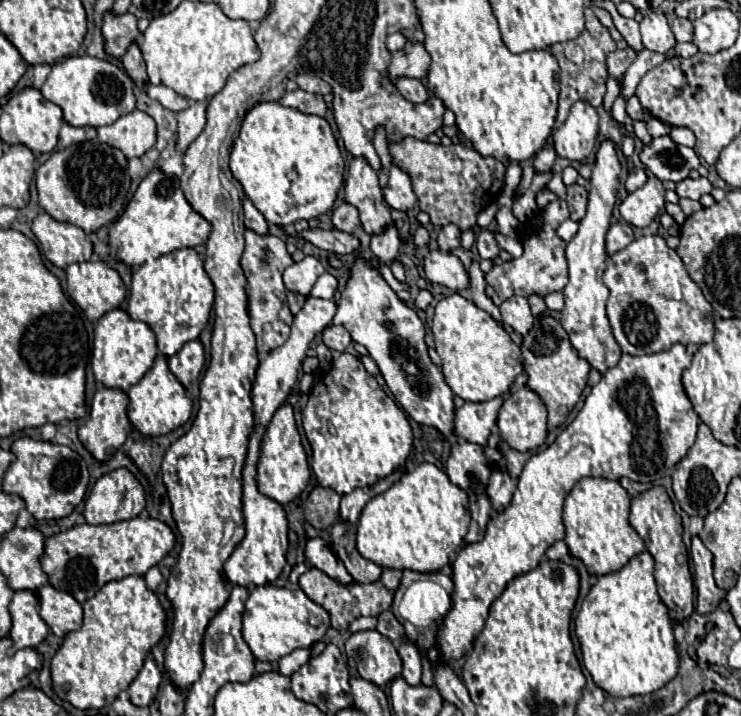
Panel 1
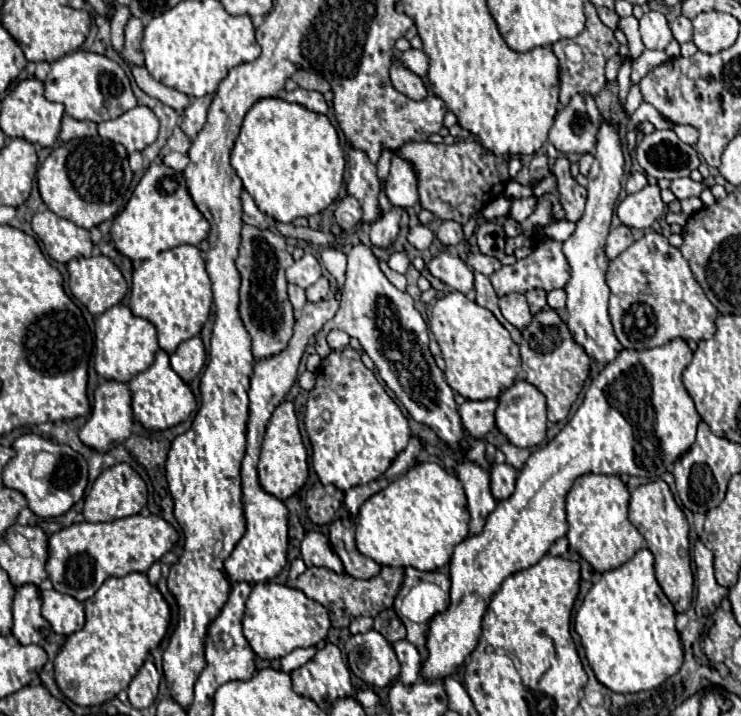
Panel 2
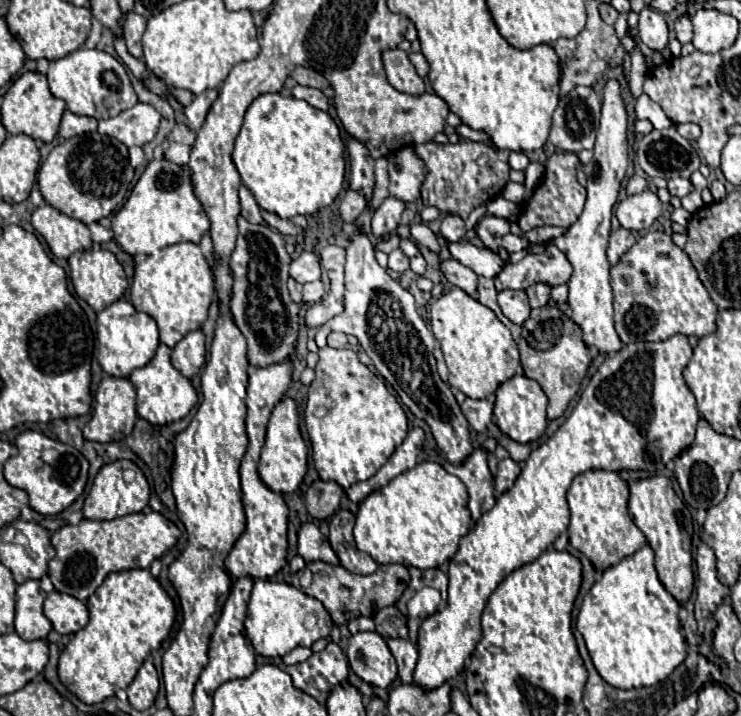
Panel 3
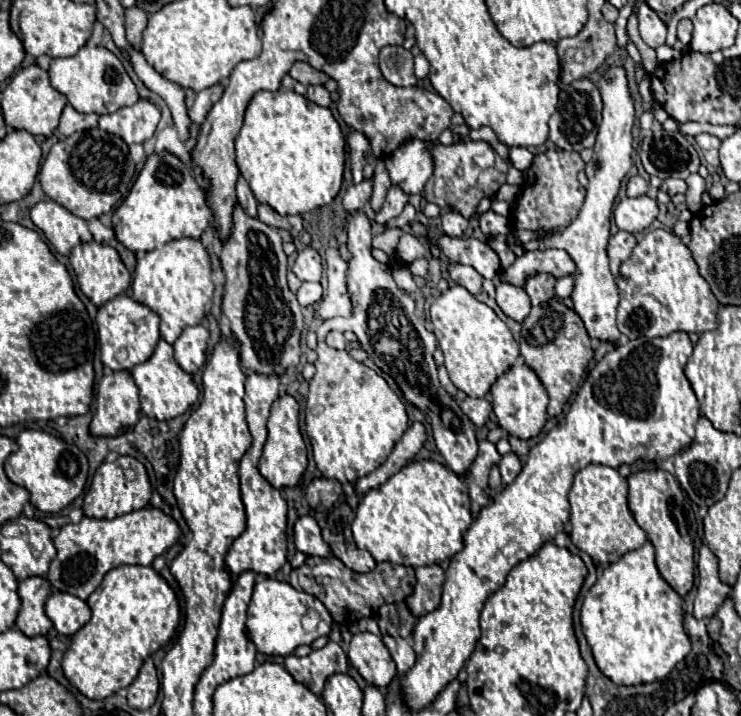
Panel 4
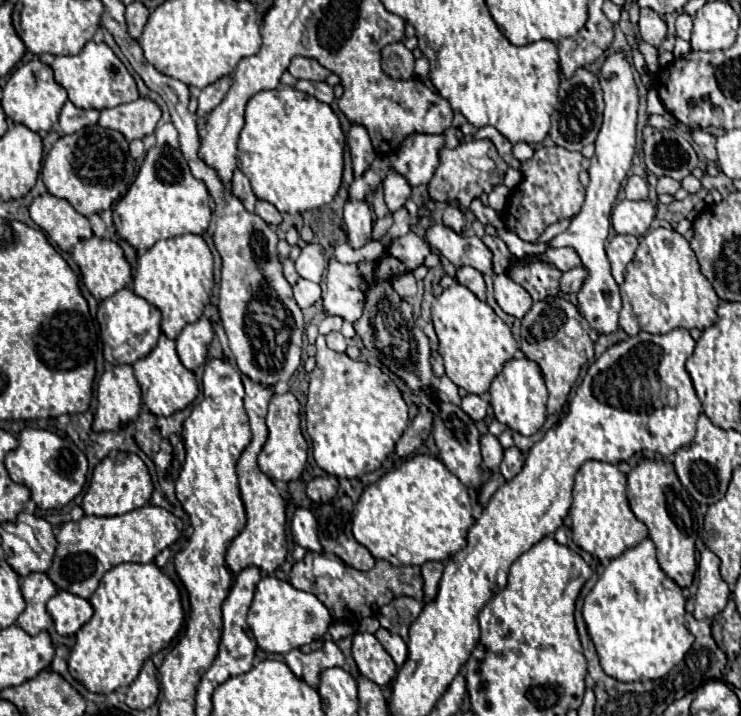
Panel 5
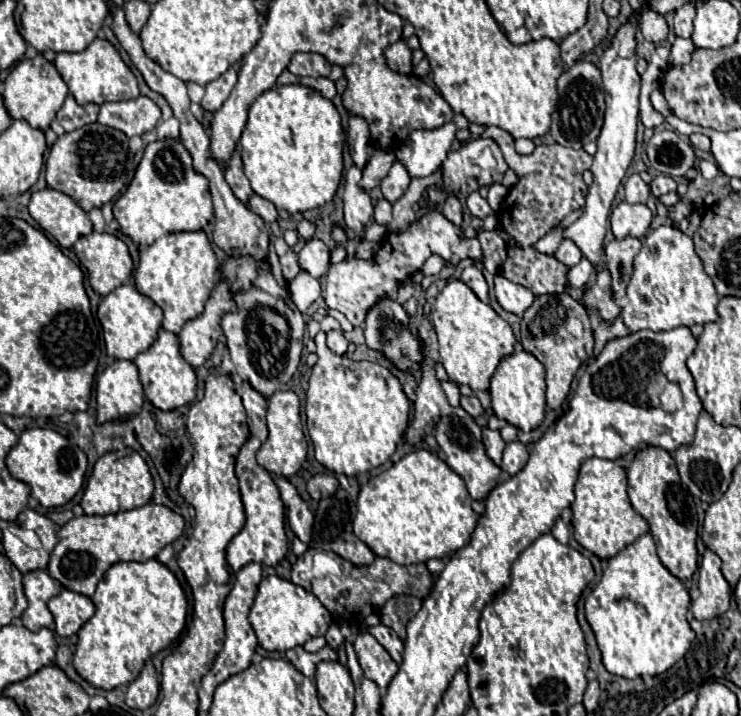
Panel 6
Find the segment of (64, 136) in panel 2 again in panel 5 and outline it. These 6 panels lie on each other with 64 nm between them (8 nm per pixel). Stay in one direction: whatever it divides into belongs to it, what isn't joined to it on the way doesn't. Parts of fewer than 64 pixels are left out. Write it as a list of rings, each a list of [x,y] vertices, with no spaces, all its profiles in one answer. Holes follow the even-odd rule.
[[[70,100],[64,104],[60,112],[60,128],[64,134],[72,134],[84,126],[92,126],[98,122],[96,110],[80,110]]]

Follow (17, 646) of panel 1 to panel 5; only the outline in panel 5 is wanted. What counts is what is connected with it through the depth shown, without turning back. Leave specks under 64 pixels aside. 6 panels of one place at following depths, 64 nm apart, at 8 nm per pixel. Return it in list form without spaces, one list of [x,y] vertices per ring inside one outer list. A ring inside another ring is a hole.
[[[34,572],[20,578],[20,590],[26,600],[26,608],[18,616],[18,626],[30,636],[48,630],[52,626],[52,618],[46,612],[46,602],[58,592],[52,580],[46,574]]]

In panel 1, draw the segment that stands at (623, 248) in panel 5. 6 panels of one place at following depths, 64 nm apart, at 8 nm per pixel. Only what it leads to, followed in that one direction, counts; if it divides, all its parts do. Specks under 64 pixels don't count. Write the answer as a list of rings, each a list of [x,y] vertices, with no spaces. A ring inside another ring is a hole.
[[[626,222],[610,224],[610,230],[606,234],[606,252],[614,254],[614,252],[626,248],[632,240],[634,240],[634,232],[632,232],[630,224],[626,224]]]

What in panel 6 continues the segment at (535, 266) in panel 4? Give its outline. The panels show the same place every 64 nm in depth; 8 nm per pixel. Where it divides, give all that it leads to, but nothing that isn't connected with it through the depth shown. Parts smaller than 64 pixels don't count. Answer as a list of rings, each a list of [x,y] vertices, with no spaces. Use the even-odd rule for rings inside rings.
[[[562,240],[560,242],[560,248],[554,252],[554,258],[558,262],[562,262],[564,266],[572,268],[572,266],[576,266],[580,262],[582,256],[580,256],[580,250],[576,248],[576,244],[572,244],[570,240]]]

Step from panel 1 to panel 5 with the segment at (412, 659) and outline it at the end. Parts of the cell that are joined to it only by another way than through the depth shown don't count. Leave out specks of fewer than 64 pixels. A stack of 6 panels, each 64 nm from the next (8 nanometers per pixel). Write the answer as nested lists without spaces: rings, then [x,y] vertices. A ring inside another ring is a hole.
[[[380,628],[374,636],[380,640],[380,644],[382,644],[382,646],[386,648],[386,652],[392,656],[392,660],[396,662],[396,666],[402,668],[404,662],[408,660],[408,646],[406,646],[406,642],[404,642],[400,636],[390,634],[390,632],[384,630],[384,628]]]

